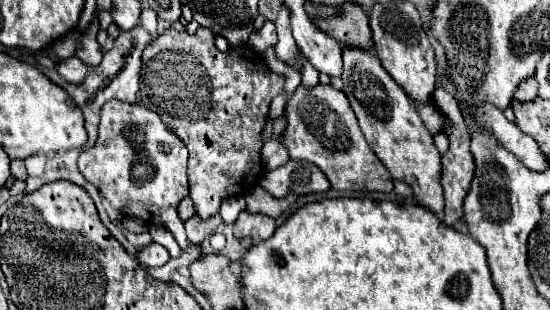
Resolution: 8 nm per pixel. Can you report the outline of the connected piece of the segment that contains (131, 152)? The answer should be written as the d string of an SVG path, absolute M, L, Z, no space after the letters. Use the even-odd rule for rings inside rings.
M109 100L101 110L101 124L99 124L99 138L97 144L89 150L79 154L79 172L89 178L89 182L101 192L109 204L121 212L123 216L141 218L147 224L161 224L169 228L173 238L181 248L189 246L185 236L183 220L177 214L179 202L189 194L187 184L187 148L185 144L163 124L161 116L141 104L127 104L121 100Z

